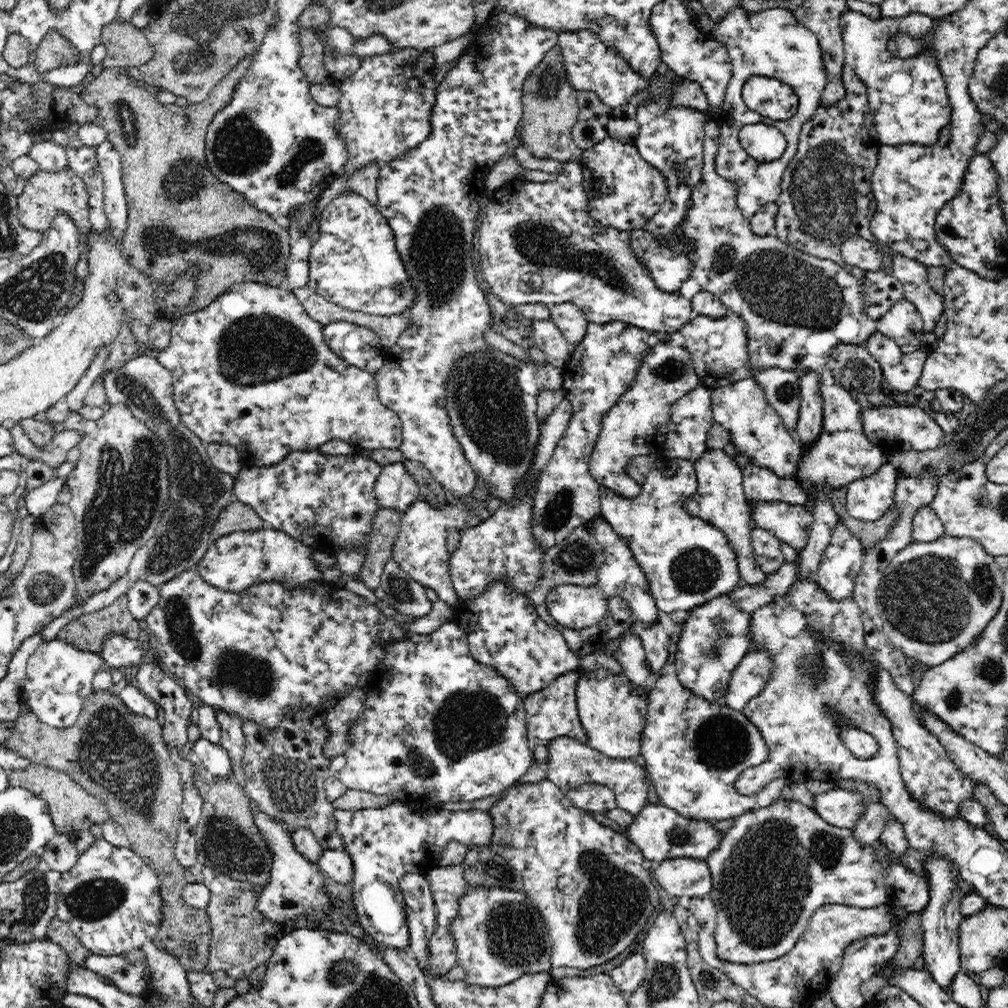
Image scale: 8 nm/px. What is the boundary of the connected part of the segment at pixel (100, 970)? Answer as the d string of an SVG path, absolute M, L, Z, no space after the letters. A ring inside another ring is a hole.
M92 954L86 958L83 966L95 974L110 978L115 986L128 994L142 993L151 984L146 960L130 963L122 956Z

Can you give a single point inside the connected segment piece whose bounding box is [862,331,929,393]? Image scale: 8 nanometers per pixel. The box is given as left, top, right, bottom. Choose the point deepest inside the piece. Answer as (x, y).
(901, 371)

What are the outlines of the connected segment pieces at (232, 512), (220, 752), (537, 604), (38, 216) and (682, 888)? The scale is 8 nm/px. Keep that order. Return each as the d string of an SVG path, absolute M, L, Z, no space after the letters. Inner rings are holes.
M236 501L228 504L226 510L218 515L217 522L213 526L213 538L226 536L232 532L255 531L264 526L268 525L252 507Z
M201 737L194 743L192 750L198 756L199 763L203 766L208 776L218 779L233 778L231 758L219 743L211 743L204 737Z
M586 521L581 527L575 528L564 540L553 547L548 547L542 558L541 576L530 596L538 617L548 625L557 626L557 622L552 618L546 606L546 597L550 591L560 585L594 586L598 580L599 568L605 562L604 558L606 555L603 554L600 543L592 536L591 521Z
M69 165L61 171L38 171L26 180L22 194L17 196L18 220L24 229L44 233L53 224L58 212L67 214L80 234L90 234L92 224L88 217L88 189L82 177L74 173Z
M693 857L660 861L652 875L670 896L697 899L708 896L712 890L711 872L706 861Z

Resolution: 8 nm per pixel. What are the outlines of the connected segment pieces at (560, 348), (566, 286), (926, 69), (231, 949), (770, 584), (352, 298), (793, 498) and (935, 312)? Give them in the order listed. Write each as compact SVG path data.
M551 319L533 321L530 327L532 342L546 355L547 362L561 368L570 357L574 347L566 342L566 337Z
M577 157L574 160L566 160L562 162L562 168L558 168L558 172L554 172L554 180L530 180L524 181L522 178L516 177L496 192L486 195L483 202L481 219L478 223L479 246L481 270L485 280L484 286L488 286L491 292L506 305L511 305L517 309L519 305L542 303L550 306L560 303L572 303L584 311L585 317L589 322L596 324L604 324L614 321L620 321L626 324L633 324L635 327L642 328L651 333L669 333L679 331L690 319L693 318L694 312L691 307L690 300L684 298L679 292L666 292L658 289L656 283L650 277L648 269L644 267L642 261L638 261L638 257L630 247L630 233L628 231L615 230L614 228L602 228L590 218L590 209L587 206L586 191L582 186L582 165L580 165Z
M847 10L839 18L845 64L854 69L866 86L870 112L882 145L912 143L932 147L938 142L940 129L950 124L950 98L934 53L922 51L901 59L895 57L887 47L887 40L895 34L903 32L924 38L934 26L935 20L922 13L911 13L904 17L880 16L874 20L864 13Z
M203 867L203 883L211 892L207 913L212 924L212 942L208 964L204 967L204 972L208 974L220 970L231 978L248 978L244 977L244 974L252 973L256 966L267 962L274 952L274 946L278 945L288 932L300 928L322 930L322 918L308 918L305 913L284 925L274 924L261 910L256 910L256 896L248 881L234 880L214 872L210 867Z
M785 561L776 573L770 574L762 582L734 589L728 595L738 603L740 609L752 614L763 604L784 595L796 580L796 574L797 566L794 562Z
M340 192L319 218L320 235L309 256L308 288L331 303L354 312L401 315L413 306L415 288L409 283L389 221L376 206L356 192Z
M752 463L742 469L742 473L749 511L750 506L758 502L782 502L794 506L807 504L807 493L798 486L796 479L783 479Z
M893 251L891 263L888 265L891 273L903 284L907 299L921 314L925 332L932 332L944 314L943 295L939 295L930 286L927 266L896 251Z

